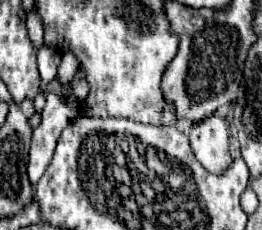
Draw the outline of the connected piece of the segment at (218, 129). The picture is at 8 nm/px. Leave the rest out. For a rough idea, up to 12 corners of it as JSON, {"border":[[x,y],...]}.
{"border":[[220,116],[188,130],[196,160],[212,174],[232,166],[228,122]]}

